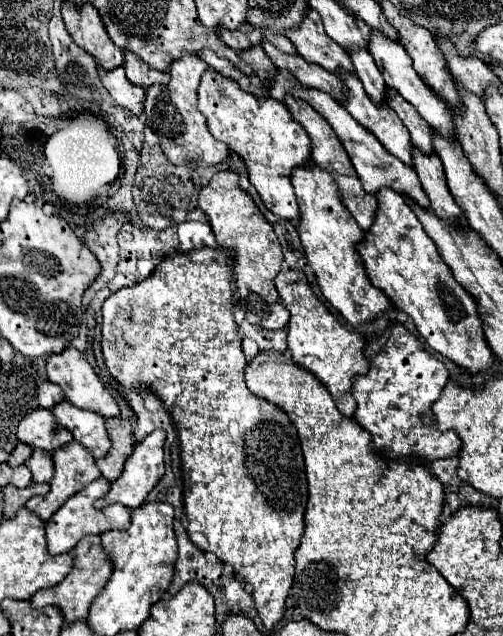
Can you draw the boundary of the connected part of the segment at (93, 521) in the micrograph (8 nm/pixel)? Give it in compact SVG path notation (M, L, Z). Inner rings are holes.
M96 479L94 483L90 483L90 487L84 487L78 495L72 495L58 511L56 515L52 515L52 519L46 523L46 539L48 539L48 551L52 555L60 555L60 553L70 553L76 543L86 537L86 535L100 535L104 531L112 531L112 529L126 529L130 527L130 511L122 505L114 505L114 507L104 507L104 509L96 509L94 501L102 495L108 493L110 483L106 479Z

